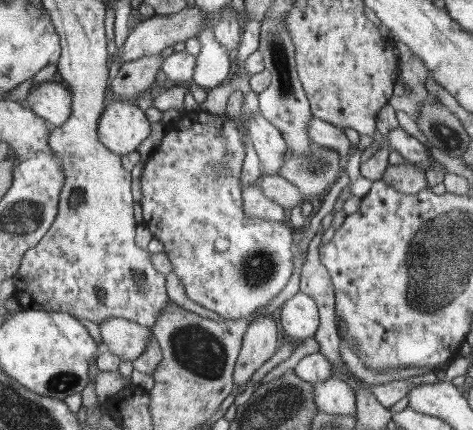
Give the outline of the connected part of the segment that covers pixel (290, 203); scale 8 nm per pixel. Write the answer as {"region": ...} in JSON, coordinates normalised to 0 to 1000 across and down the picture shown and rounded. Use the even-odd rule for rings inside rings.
{"region":[[[552,405],[539,428],[550,428],[560,453],[603,484],[624,484],[645,470],[645,451],[619,423],[588,409]]]}

